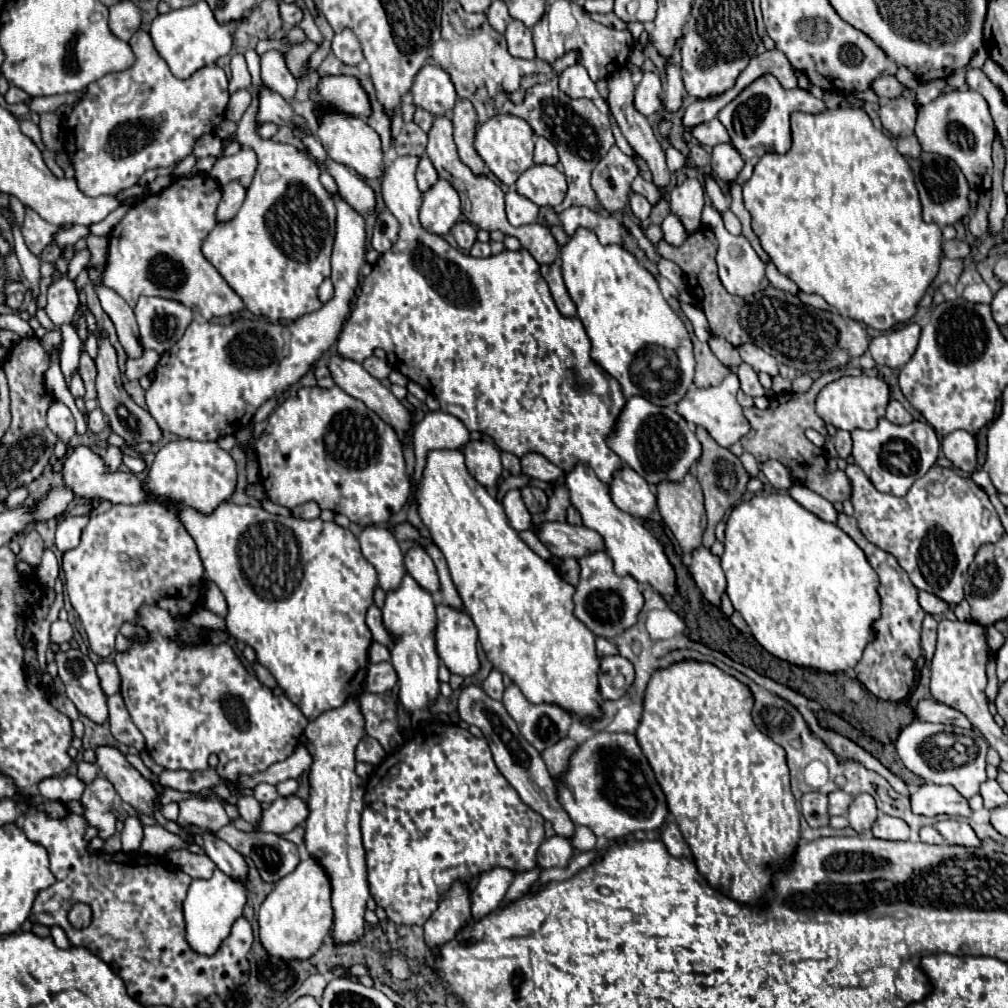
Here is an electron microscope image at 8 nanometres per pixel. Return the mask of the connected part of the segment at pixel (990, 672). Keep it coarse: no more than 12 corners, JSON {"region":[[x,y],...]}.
{"region":[[995,659],[987,665],[985,695],[989,701],[995,701],[999,693],[999,683],[995,675]]}

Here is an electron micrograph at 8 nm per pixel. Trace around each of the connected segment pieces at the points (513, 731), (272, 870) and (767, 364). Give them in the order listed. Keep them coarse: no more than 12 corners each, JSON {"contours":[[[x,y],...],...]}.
{"contours":[[[463,687],[459,717],[489,741],[519,797],[569,837],[575,823],[539,751],[501,701]],[[229,823],[215,835],[253,859],[265,881],[299,863],[297,845],[275,833],[243,833]],[[741,345],[741,359],[757,373],[779,373],[777,359],[757,345]]]}

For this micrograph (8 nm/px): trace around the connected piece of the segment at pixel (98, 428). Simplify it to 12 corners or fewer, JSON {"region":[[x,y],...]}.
{"region":[[99,407],[87,415],[87,427],[101,433],[107,427]]}

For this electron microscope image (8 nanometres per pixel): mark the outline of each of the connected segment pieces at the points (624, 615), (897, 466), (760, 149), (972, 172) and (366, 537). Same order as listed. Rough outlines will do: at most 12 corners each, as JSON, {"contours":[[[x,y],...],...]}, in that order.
{"contours":[[[611,557],[577,559],[575,615],[615,639],[637,621],[643,595]],[[929,423],[851,431],[871,483],[907,495],[939,455]],[[763,75],[717,119],[743,159],[787,153],[789,115],[821,113],[805,89]],[[975,91],[921,105],[923,151],[951,157],[991,189],[995,127]],[[365,527],[361,551],[379,573],[379,587],[399,589],[407,569],[387,527]]]}

